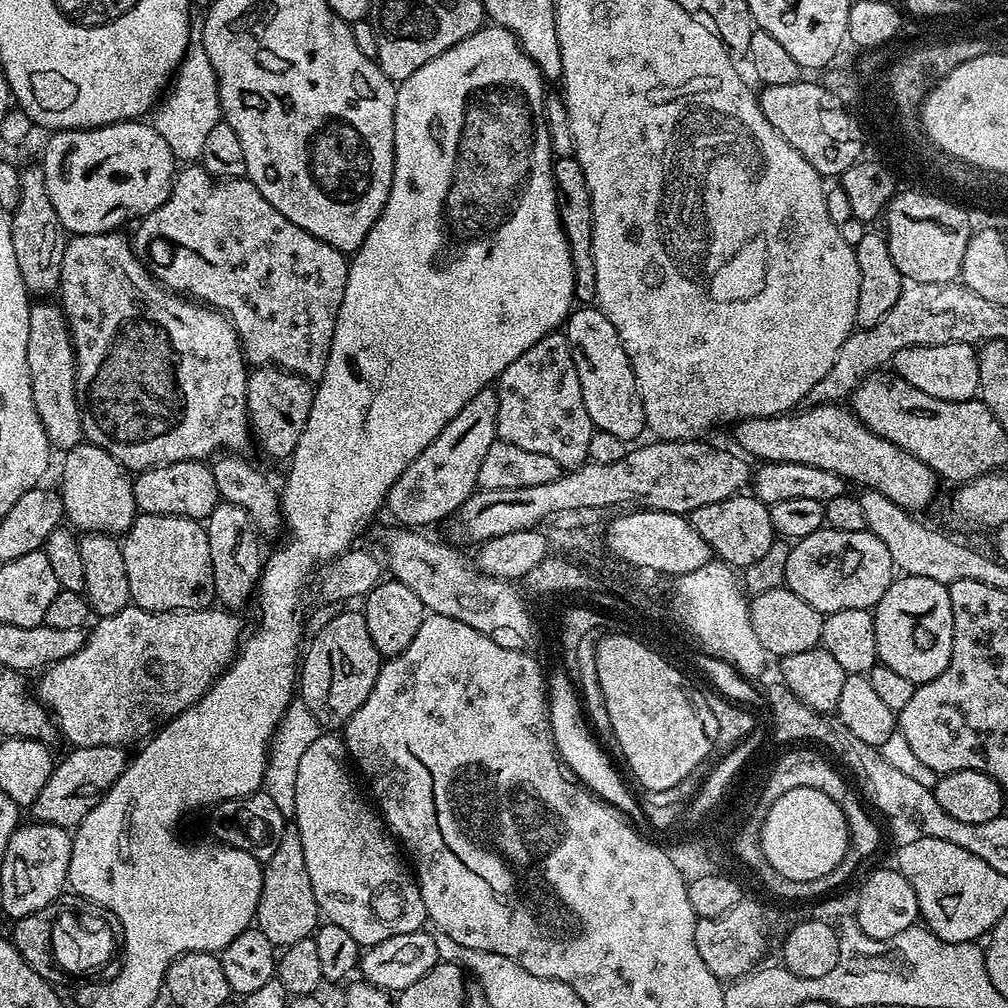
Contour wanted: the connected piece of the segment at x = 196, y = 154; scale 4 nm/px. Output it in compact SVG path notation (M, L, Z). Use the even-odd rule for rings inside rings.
M189 47L183 62L174 73L170 87L155 105L150 123L158 130L158 134L162 134L162 138L166 138L166 146L170 146L177 161L196 162L200 159L202 146L206 143L210 130L214 130L214 126L221 123L221 120L214 66L210 66L210 58L206 58L204 47Z

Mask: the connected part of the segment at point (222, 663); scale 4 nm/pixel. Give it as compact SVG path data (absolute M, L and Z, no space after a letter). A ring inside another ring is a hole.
M135 606L123 608L113 616L101 616L91 625L90 631L85 635L82 650L78 654L70 654L70 658L62 658L62 662L50 664L39 673L40 685L35 685L34 692L41 704L48 709L59 735L69 740L72 748L85 748L86 746L129 746L135 740L143 741L151 737L161 726L173 720L178 714L182 714L190 706L194 706L208 693L210 685L231 666L236 658L237 651L245 635L244 624L239 620L237 613L225 610L220 606L211 608L199 608L198 610L186 610L185 612L147 612Z

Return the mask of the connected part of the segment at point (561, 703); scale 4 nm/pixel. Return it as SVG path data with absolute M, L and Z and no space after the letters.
M557 666L553 672L549 673L546 680L548 717L557 755L564 766L577 778L577 781L593 795L599 797L609 807L615 808L617 813L626 817L631 823L638 824L641 820L641 803L628 790L623 781L623 775L613 766L607 751L593 736L589 721L584 718L578 694L569 676L571 675L566 668Z

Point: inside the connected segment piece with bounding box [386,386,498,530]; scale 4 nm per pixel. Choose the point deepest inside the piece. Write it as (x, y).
(442, 478)

